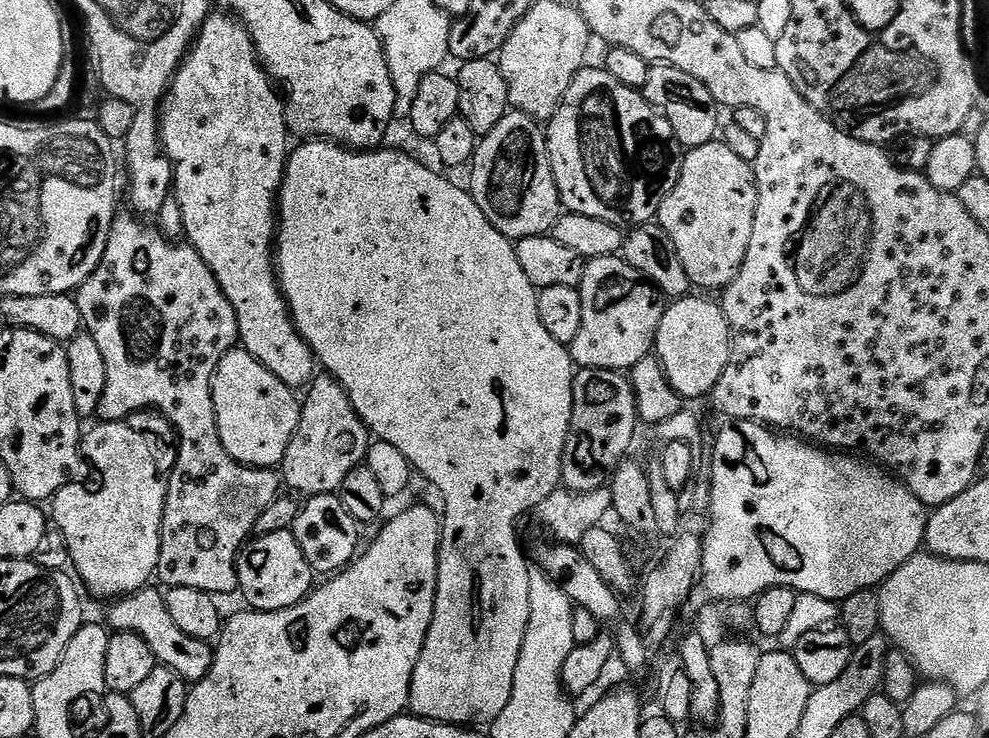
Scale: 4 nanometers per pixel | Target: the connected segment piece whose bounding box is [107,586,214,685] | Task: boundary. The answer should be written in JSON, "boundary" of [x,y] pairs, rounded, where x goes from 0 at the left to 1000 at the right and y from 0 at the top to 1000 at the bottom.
{"boundary":[[[151,794],[142,798],[141,802],[132,802],[130,808],[120,809],[114,817],[117,820],[109,829],[108,844],[118,856],[140,859],[146,866],[148,875],[152,875],[152,881],[165,904],[176,908],[190,923],[191,928],[199,927],[201,921],[208,919],[208,913],[212,913],[216,888],[215,874],[209,867],[192,864],[192,859],[184,859],[184,852],[176,844],[176,837],[172,837],[167,804],[161,795],[157,795]]]}

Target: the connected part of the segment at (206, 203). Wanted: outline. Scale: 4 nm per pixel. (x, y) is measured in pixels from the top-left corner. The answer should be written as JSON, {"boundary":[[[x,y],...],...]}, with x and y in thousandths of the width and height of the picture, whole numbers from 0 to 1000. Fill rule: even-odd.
{"boundary":[[[214,19],[202,37],[202,43],[195,54],[189,76],[183,84],[178,104],[174,108],[174,115],[170,118],[170,127],[162,148],[162,196],[166,199],[166,207],[176,224],[176,264],[184,285],[186,320],[189,329],[193,331],[196,339],[200,339],[200,344],[204,344],[204,355],[208,355],[208,360],[212,360],[216,377],[220,377],[220,388],[224,388],[224,398],[229,398],[233,415],[237,415],[237,425],[241,431],[242,465],[247,476],[253,478],[261,491],[265,491],[265,496],[269,496],[269,501],[273,501],[273,507],[277,507],[282,515],[289,518],[291,526],[303,528],[314,516],[316,509],[321,508],[322,489],[313,474],[313,469],[305,458],[305,453],[299,450],[291,411],[287,407],[287,394],[283,390],[283,382],[279,377],[277,332],[281,308],[281,267],[287,245],[287,224],[290,222],[293,210],[293,194],[291,195],[293,180],[287,159],[287,142],[288,137],[275,104],[263,85],[263,76],[259,70],[253,46],[247,39],[247,34],[234,19]]]}

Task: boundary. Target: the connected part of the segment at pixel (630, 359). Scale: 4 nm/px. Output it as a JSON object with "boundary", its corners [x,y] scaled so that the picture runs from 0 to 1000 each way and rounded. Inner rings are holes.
{"boundary":[[[626,346],[610,347],[594,354],[586,383],[586,402],[588,404],[588,442],[584,447],[584,458],[576,467],[578,491],[583,500],[608,499],[631,504],[638,501],[641,491],[653,485],[660,476],[665,453],[665,442],[669,436],[669,425],[673,416],[670,400],[651,378],[641,360],[637,360]]]}

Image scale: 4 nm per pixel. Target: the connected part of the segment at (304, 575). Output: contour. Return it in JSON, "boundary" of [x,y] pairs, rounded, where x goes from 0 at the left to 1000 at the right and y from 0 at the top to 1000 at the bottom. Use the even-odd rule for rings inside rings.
{"boundary":[[[293,718],[270,721],[267,726],[252,730],[243,745],[239,776],[243,785],[242,806],[247,806],[247,813],[251,817],[248,820],[260,829],[280,829],[295,824],[298,818],[304,818],[317,795],[317,776],[313,762],[309,762],[309,751],[305,751],[305,740],[301,740],[301,729]]]}

